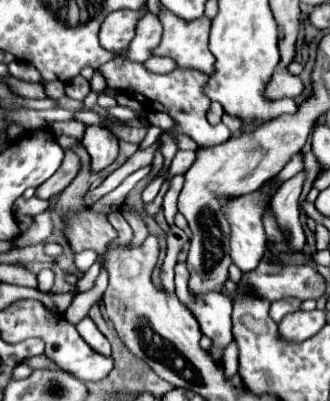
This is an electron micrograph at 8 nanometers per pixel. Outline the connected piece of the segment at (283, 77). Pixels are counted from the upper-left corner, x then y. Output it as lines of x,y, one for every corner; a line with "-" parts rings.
276,70
270,78
270,82
264,88
264,96
268,100
280,100
280,98
294,98
302,92
302,80
298,76
292,76
284,70

